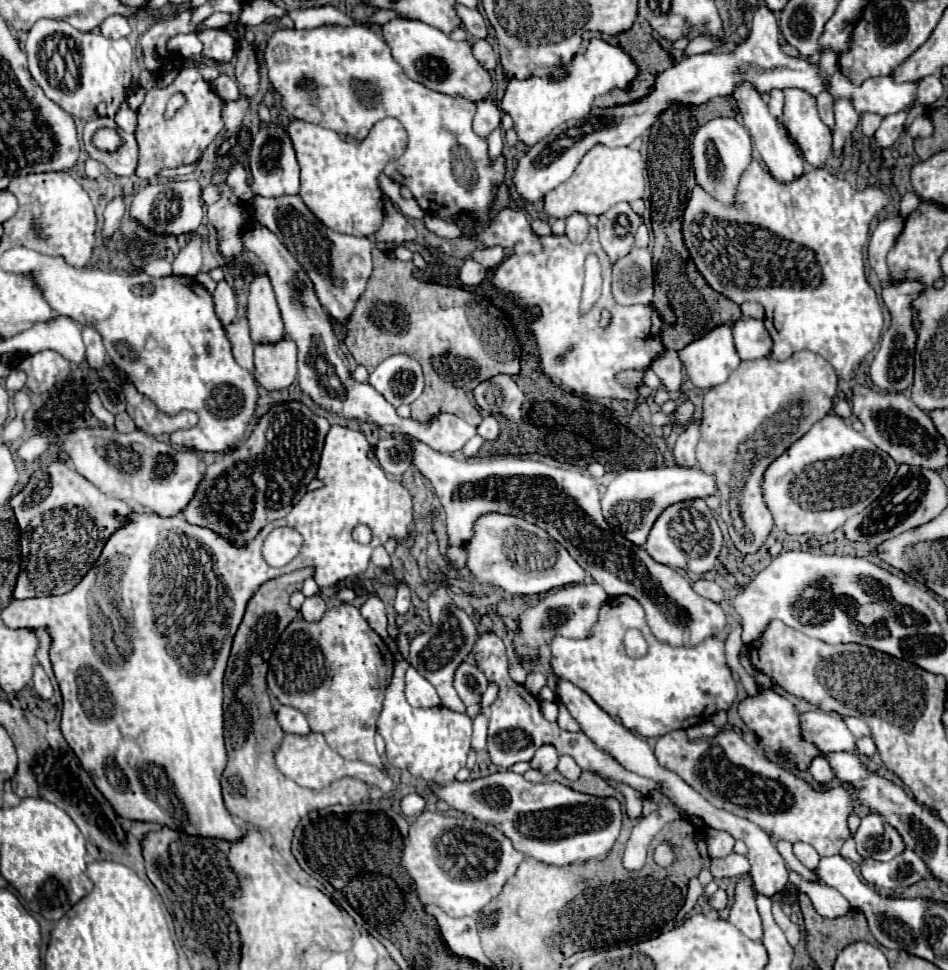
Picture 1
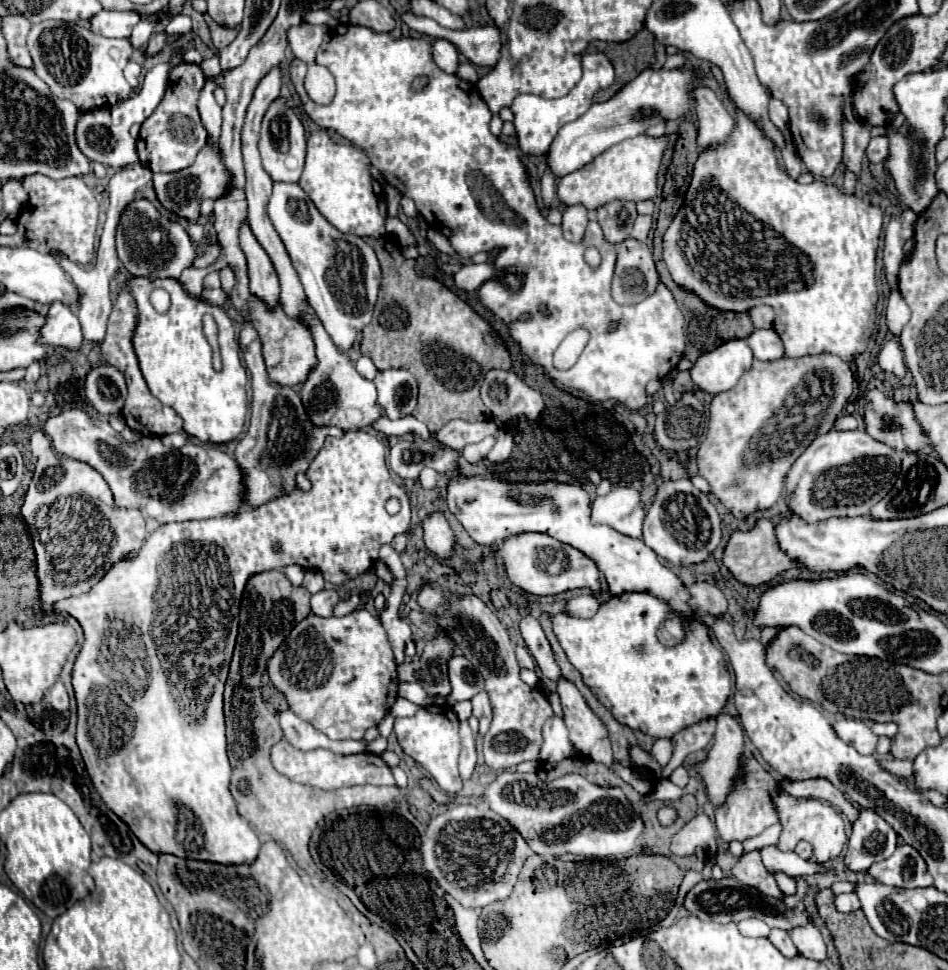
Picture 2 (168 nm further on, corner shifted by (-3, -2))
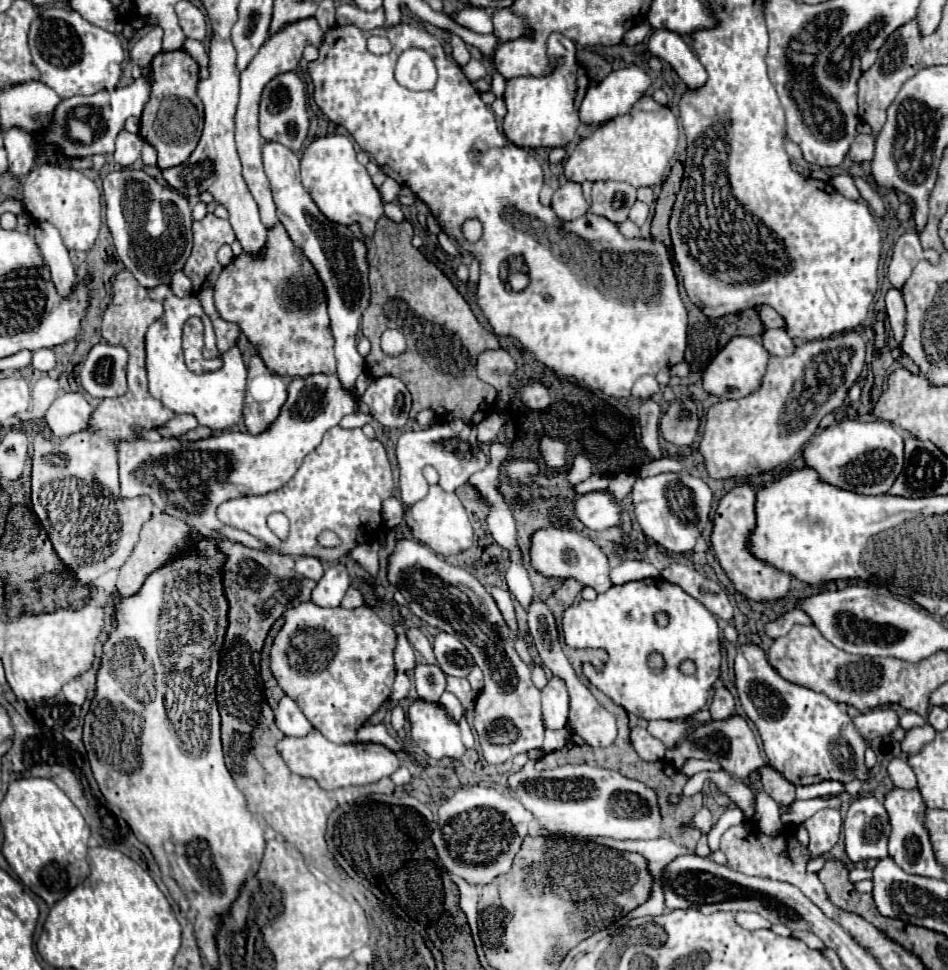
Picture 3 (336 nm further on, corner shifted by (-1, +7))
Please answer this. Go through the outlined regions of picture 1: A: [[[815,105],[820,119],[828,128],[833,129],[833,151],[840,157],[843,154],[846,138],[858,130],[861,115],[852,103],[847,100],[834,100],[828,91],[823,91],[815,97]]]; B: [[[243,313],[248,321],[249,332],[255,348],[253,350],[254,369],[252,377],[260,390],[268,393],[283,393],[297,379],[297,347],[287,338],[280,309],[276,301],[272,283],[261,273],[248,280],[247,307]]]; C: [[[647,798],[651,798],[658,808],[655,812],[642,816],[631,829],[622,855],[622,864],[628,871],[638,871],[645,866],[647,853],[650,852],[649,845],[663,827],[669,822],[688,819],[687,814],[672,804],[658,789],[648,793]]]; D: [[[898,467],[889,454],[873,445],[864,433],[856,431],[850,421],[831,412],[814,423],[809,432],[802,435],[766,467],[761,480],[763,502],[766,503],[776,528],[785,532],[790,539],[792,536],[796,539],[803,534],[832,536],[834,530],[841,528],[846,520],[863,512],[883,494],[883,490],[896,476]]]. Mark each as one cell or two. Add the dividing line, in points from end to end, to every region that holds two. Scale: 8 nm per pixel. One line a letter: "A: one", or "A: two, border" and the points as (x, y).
A: two, border (835, 100), (832, 104), (834, 129)
B: two, border (286, 337), (273, 344), (255, 345)
C: one
D: one

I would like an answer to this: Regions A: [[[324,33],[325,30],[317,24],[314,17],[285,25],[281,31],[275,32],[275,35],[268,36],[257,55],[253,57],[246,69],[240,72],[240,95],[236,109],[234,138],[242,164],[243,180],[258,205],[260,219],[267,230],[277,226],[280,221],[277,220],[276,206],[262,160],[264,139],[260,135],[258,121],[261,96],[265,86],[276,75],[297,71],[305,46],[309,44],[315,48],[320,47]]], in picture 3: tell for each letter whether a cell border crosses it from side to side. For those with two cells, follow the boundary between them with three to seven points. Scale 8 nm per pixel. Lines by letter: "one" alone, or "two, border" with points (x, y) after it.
A: one

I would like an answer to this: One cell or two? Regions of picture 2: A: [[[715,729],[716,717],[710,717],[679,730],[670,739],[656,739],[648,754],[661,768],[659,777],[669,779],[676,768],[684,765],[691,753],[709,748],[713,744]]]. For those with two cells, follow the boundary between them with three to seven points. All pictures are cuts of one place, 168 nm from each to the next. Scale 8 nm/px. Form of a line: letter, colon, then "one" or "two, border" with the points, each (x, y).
A: two, border (670, 739), (671, 754), (668, 761), (661, 768)

